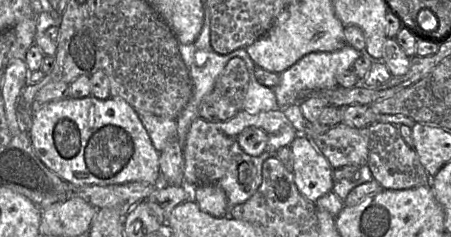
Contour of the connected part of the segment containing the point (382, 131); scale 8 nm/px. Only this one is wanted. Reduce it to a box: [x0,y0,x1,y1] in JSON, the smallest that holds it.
[344,123,431,206]

